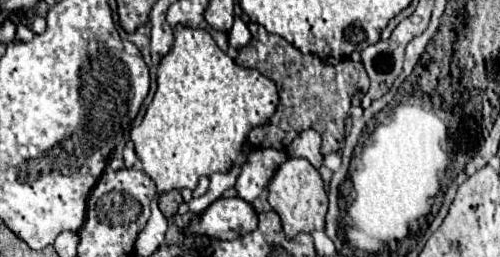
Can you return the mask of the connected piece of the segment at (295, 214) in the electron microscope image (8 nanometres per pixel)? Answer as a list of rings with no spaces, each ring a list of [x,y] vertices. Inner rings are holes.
[[[288,158],[276,170],[268,190],[270,190],[270,196],[268,196],[270,206],[280,214],[288,240],[292,240],[300,232],[324,230],[326,226],[324,218],[328,212],[328,196],[326,196],[320,172],[306,158]]]

